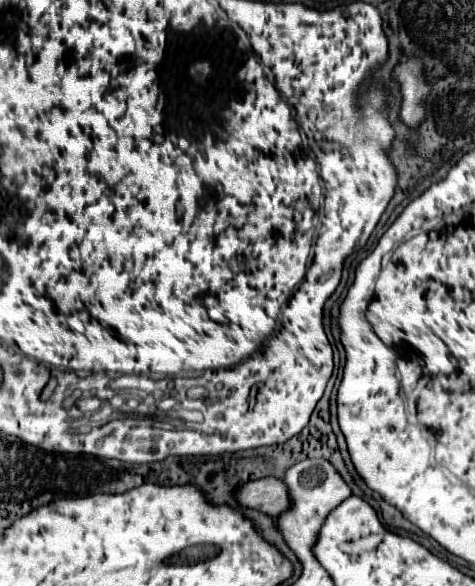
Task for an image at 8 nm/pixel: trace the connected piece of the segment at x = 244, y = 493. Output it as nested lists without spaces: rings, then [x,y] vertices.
[[[264,477],[256,481],[248,481],[236,489],[236,501],[242,507],[258,509],[268,517],[276,517],[278,513],[288,509],[288,491],[282,479]]]

